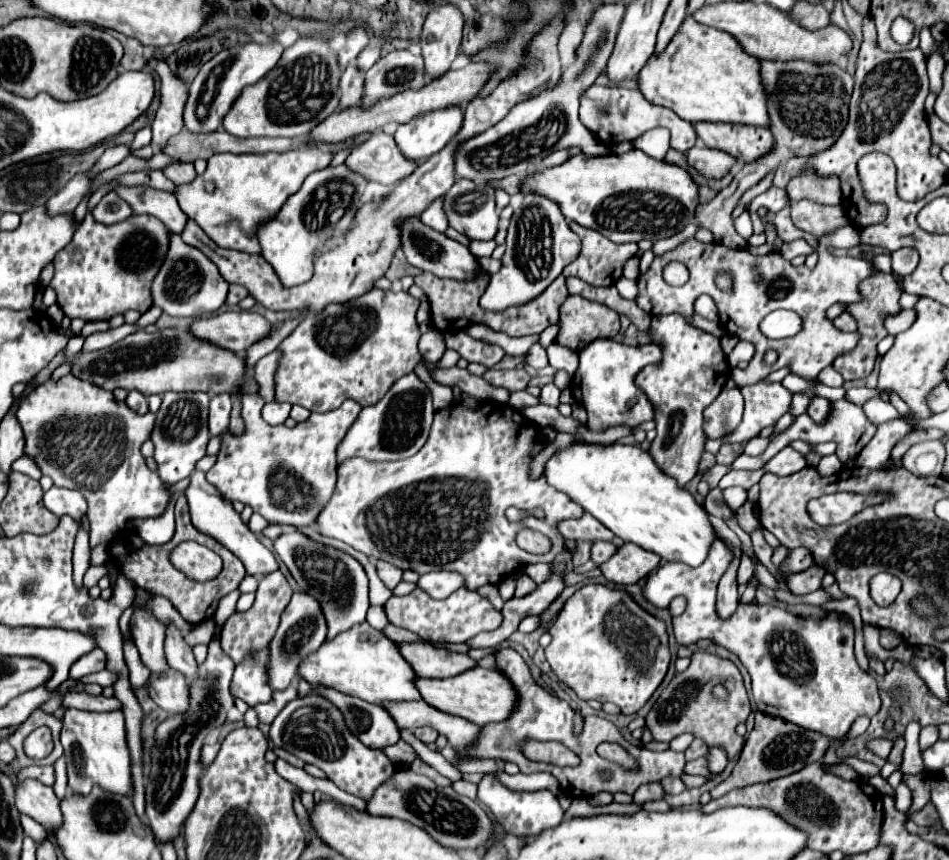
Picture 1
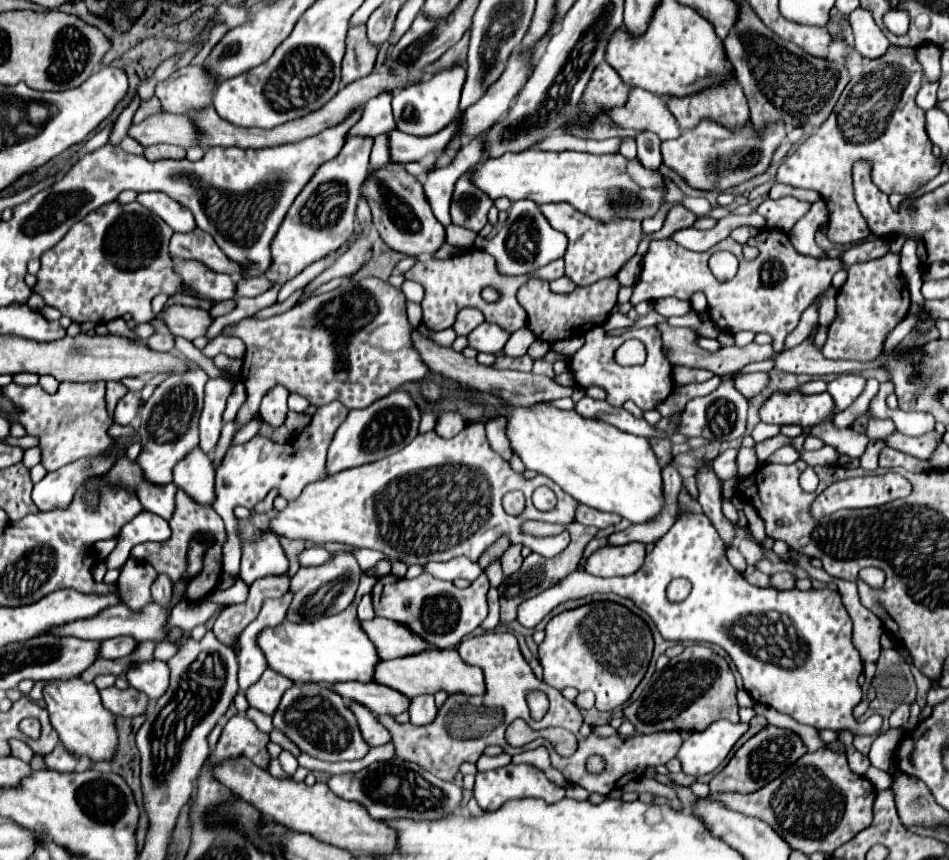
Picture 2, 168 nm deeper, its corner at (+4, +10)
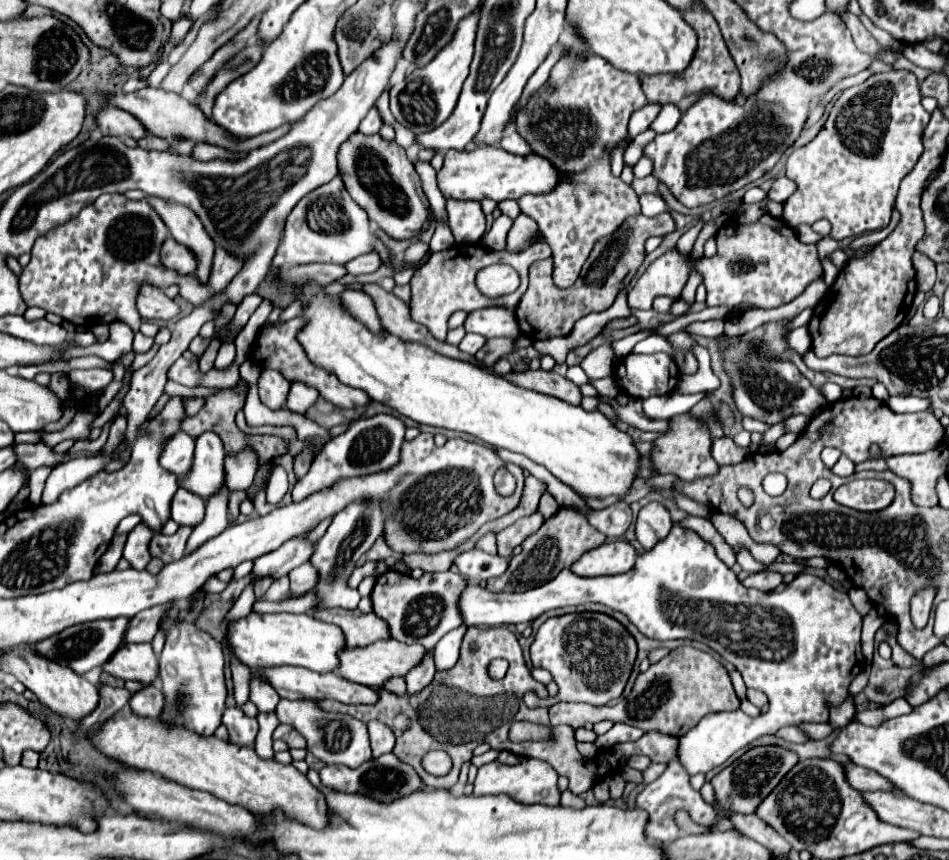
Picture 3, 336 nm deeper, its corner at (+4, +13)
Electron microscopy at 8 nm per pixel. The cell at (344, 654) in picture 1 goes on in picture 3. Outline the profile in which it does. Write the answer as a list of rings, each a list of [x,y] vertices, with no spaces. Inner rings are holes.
[[[249,614],[229,628],[229,640],[235,656],[249,668],[301,666],[313,672],[335,672],[339,652],[345,650],[345,634],[339,626],[321,622],[311,614]]]

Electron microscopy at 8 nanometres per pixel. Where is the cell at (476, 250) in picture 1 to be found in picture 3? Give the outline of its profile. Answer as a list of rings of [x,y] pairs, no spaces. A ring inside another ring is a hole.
[[[498,207],[493,211],[492,215],[494,218],[499,218],[493,222],[491,230],[483,236],[481,242],[483,242],[483,246],[487,246],[491,250],[505,250],[505,236],[509,232],[513,220],[509,216],[502,214]]]

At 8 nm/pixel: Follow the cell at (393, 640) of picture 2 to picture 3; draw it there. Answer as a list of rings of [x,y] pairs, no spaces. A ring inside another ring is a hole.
[[[331,608],[325,612],[315,612],[315,618],[337,624],[347,638],[349,648],[365,648],[377,640],[391,640],[389,624],[381,620],[379,616],[363,614],[359,610],[341,610],[341,608]]]

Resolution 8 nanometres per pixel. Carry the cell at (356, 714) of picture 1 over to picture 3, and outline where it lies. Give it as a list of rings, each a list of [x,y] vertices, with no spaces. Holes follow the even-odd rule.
[[[371,720],[367,724],[369,728],[369,740],[371,740],[371,750],[373,750],[373,758],[381,756],[381,754],[387,754],[393,750],[395,746],[395,736],[391,732],[389,726],[385,726],[383,722],[377,722],[377,720]]]

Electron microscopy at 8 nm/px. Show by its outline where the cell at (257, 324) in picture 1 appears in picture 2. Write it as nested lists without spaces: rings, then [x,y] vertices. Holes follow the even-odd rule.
[[[171,305],[163,311],[163,323],[169,327],[173,335],[185,337],[187,341],[193,341],[195,337],[203,337],[213,319],[205,309],[197,307],[183,307],[183,305]]]

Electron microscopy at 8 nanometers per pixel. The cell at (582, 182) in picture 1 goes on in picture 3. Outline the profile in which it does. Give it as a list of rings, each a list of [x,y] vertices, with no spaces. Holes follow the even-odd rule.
[[[475,146],[473,150],[447,152],[443,168],[437,174],[439,190],[447,198],[461,200],[483,200],[491,198],[495,202],[513,198],[519,200],[525,194],[549,194],[557,184],[563,182],[563,172],[555,168],[547,158],[539,154],[517,156],[505,152],[501,146]]]

